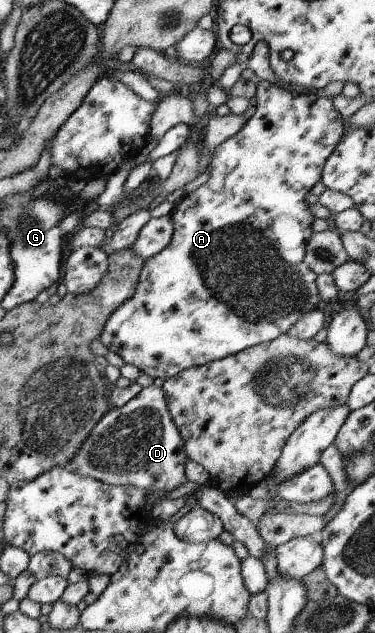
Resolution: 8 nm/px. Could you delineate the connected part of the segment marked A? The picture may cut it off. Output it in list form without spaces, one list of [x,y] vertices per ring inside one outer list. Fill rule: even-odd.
[[[258,80],[254,96],[256,100],[254,114],[244,122],[240,131],[214,147],[212,159],[208,164],[208,180],[186,194],[182,201],[171,209],[169,217],[172,219],[174,231],[170,243],[162,251],[144,260],[134,287],[134,293],[108,315],[104,327],[100,331],[98,338],[107,351],[116,353],[124,364],[133,365],[140,374],[144,373],[153,379],[160,377],[165,380],[183,369],[204,365],[234,355],[244,348],[272,341],[275,337],[288,333],[306,313],[317,309],[316,303],[319,301],[315,284],[317,275],[310,271],[303,260],[306,242],[313,234],[313,231],[310,230],[310,223],[315,218],[310,215],[304,197],[307,196],[312,185],[320,181],[324,162],[328,155],[334,151],[336,143],[342,136],[342,118],[325,94],[290,93],[276,84]]]

